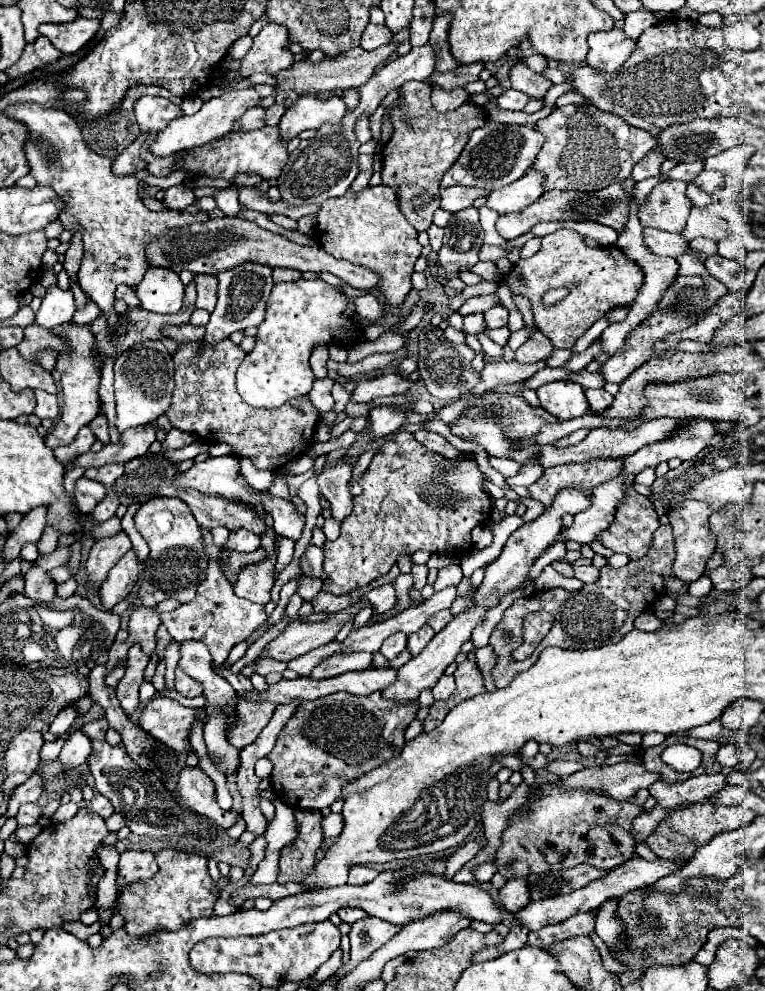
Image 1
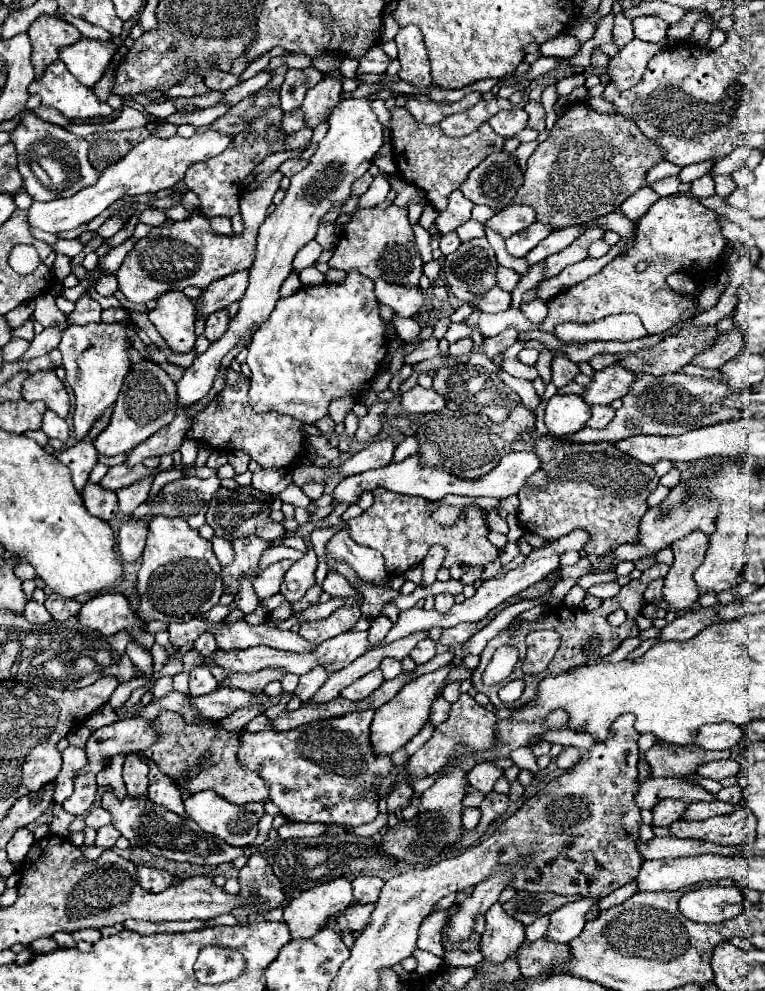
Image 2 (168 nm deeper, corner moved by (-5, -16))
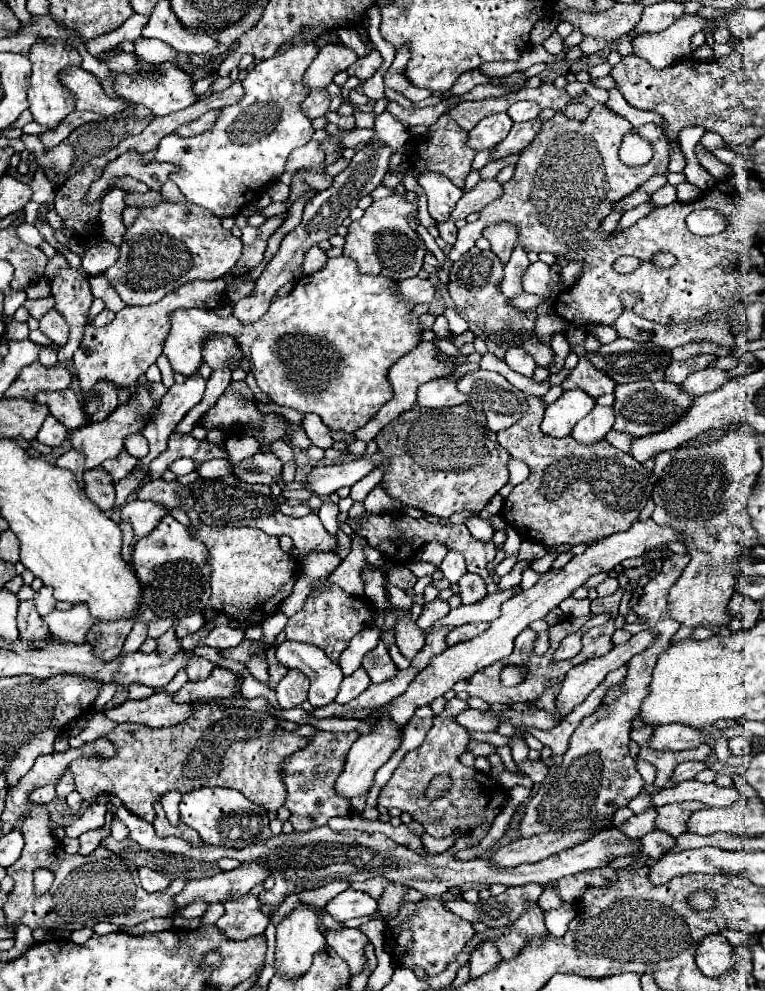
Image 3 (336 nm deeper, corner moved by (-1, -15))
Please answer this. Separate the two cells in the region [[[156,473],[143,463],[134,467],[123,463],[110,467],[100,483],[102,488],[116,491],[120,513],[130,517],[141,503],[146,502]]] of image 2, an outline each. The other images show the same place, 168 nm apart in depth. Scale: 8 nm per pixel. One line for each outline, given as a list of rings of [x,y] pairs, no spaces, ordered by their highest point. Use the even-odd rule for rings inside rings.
[[[123,463],[110,467],[100,483],[102,488],[117,491],[135,484],[138,480],[142,480],[154,472],[156,472],[154,469],[146,468],[143,463],[134,467]]]
[[[154,472],[144,479],[138,480],[135,484],[116,491],[120,513],[130,517],[141,503],[146,502],[156,473]]]

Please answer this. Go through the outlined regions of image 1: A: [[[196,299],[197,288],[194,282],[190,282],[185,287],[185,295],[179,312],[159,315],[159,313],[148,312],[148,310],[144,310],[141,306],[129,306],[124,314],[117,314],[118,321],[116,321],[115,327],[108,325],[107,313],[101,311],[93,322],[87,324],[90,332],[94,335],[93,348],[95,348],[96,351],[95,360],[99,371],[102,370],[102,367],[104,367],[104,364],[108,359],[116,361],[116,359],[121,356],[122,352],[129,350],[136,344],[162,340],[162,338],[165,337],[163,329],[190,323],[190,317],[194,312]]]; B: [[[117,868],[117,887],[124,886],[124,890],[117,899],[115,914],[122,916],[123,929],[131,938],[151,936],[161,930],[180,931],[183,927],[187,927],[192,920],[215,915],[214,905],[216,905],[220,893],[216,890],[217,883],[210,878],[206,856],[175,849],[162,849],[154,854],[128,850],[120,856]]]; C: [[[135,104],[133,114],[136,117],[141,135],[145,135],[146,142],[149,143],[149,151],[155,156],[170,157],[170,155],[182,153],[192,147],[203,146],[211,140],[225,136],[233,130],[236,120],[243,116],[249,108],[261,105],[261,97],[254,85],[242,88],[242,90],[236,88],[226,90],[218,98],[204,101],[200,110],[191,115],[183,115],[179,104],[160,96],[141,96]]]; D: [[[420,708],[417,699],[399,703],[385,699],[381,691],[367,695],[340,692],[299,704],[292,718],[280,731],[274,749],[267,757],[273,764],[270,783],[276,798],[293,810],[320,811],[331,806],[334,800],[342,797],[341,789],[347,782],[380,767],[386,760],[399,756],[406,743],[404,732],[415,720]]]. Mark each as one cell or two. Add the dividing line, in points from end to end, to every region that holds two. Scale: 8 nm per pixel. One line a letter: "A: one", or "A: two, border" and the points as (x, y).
A: one
B: two, border (154, 854), (157, 865), (155, 874), (148, 878), (130, 879), (124, 886)
C: two, border (182, 115), (173, 119), (148, 142)
D: one

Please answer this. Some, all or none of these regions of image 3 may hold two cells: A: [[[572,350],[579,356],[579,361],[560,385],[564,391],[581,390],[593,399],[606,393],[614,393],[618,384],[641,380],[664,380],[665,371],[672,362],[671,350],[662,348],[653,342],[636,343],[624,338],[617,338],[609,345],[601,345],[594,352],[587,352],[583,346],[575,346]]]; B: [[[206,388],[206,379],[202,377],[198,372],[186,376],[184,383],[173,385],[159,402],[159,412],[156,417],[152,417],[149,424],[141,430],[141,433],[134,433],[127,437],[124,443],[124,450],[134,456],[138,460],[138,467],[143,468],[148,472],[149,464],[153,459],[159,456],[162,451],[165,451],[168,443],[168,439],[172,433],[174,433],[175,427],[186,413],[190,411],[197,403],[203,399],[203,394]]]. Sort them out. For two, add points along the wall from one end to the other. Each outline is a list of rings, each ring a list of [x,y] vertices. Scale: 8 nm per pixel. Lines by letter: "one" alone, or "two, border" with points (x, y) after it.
A: two, border (587, 352), (586, 356), (590, 362), (606, 373), (617, 384)
B: two, border (140, 434), (148, 442), (148, 452), (138, 461)

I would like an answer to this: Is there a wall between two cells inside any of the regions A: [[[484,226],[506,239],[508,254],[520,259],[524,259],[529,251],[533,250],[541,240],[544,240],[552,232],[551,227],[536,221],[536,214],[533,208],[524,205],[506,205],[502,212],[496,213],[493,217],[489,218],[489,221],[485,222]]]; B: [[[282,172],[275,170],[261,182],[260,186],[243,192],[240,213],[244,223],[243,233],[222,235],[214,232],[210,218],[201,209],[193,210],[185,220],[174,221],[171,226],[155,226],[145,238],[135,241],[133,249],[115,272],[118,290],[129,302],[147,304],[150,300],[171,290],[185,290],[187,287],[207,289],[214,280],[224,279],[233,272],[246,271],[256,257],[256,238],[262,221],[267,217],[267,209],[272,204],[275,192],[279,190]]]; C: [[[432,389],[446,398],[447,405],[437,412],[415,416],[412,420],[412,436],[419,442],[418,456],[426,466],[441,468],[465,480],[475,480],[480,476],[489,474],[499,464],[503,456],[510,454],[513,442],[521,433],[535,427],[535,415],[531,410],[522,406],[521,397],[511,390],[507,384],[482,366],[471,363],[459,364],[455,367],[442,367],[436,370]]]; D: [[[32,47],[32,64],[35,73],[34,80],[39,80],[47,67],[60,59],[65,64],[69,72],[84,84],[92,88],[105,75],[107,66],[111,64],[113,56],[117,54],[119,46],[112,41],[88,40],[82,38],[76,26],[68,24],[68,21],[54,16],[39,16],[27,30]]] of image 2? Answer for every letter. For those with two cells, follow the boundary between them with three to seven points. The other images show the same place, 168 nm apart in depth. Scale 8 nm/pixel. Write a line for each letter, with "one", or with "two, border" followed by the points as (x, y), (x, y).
A: two, border (535, 221), (520, 231), (506, 239)
B: one
C: two, border (521, 405), (518, 404), (500, 422), (494, 422), (483, 413), (463, 413), (446, 407)
D: two, border (81, 39), (63, 46), (59, 50), (60, 58)

